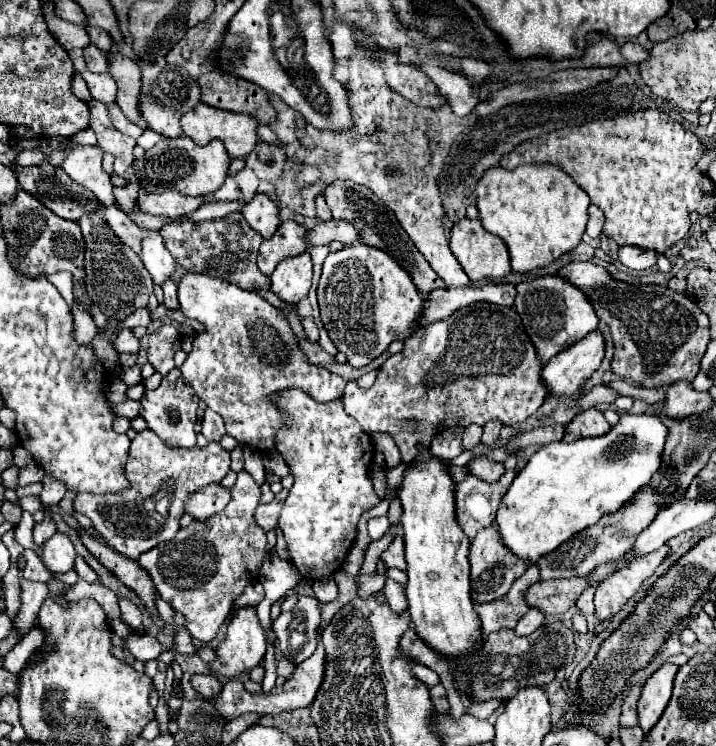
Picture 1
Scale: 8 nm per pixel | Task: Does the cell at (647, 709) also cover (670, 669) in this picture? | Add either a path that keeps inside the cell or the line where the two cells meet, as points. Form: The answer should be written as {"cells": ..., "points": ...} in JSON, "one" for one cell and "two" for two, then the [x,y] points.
{"cells":"one","points":[[653,694]]}

